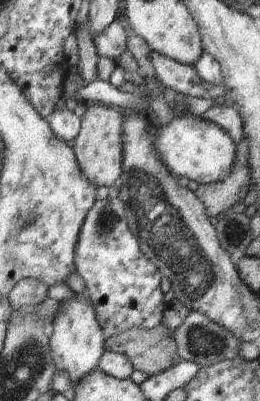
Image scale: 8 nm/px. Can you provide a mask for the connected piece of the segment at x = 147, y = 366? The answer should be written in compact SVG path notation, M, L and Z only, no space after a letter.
M159 324L151 329L133 328L106 338L106 349L127 356L134 369L156 376L176 362L178 349L171 331Z

